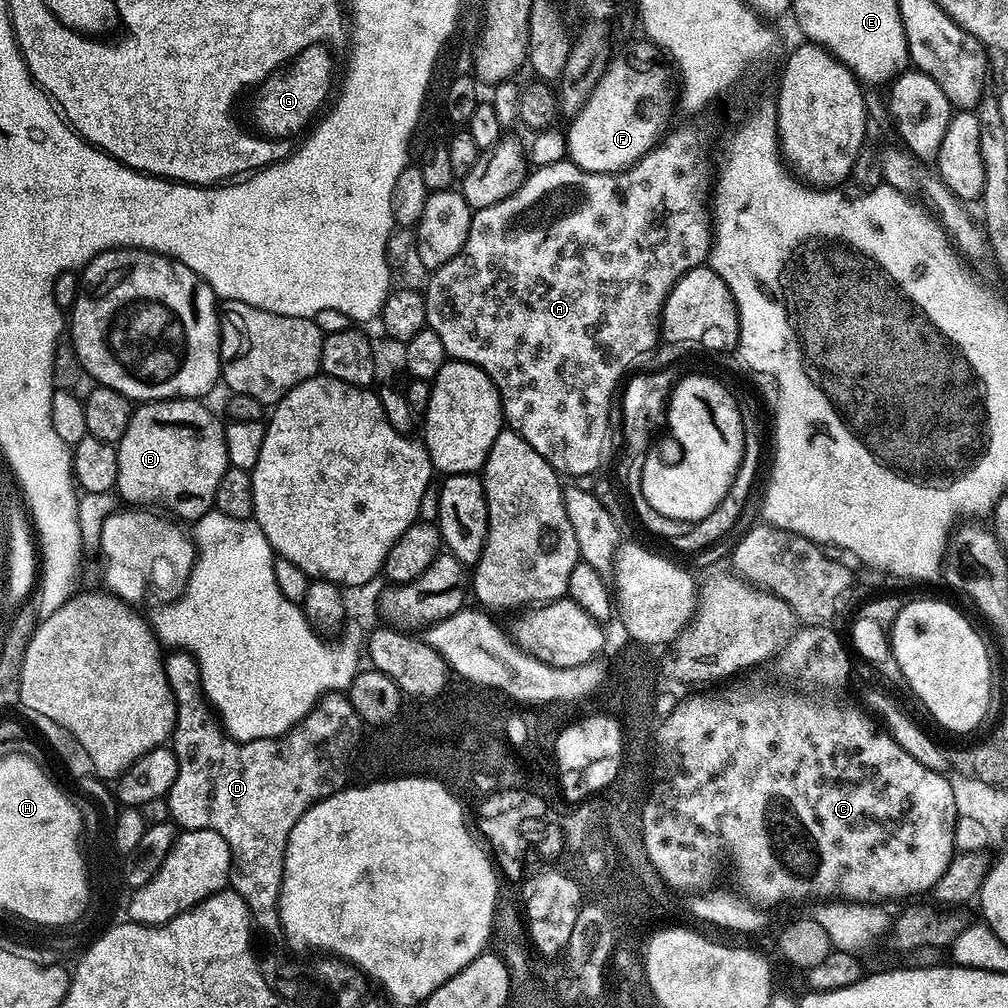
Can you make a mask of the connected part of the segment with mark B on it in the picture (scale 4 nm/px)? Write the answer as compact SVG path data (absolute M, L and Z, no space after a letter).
M177 398L175 400L153 400L144 402L133 411L130 418L130 426L126 426L126 434L122 434L119 444L116 445L118 454L118 478L116 479L115 491L121 501L129 500L132 504L161 504L164 508L169 508L176 516L181 516L184 520L195 522L200 517L213 511L218 494L218 482L222 482L222 474L226 474L229 468L228 455L226 454L226 438L224 437L225 425L220 424L220 420L210 409L196 398Z

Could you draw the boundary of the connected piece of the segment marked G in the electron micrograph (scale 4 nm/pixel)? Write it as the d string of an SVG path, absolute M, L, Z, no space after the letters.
M324 44L306 46L287 66L260 81L252 100L252 120L257 133L268 138L284 138L280 136L303 133L313 123L312 115L323 106L332 88L332 56L326 49Z

